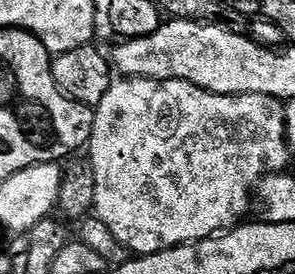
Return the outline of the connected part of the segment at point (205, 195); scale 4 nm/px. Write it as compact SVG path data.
M118 77L111 82L108 93L94 110L94 123L88 142L88 160L94 174L95 201L93 214L110 230L110 235L122 247L134 251L135 256L151 255L157 251L167 251L185 243L199 243L212 235L239 226L252 211L252 192L256 187L256 177L263 174L264 168L258 159L254 159L254 118L262 111L263 96L260 95L217 95L200 89L183 79L132 79Z

